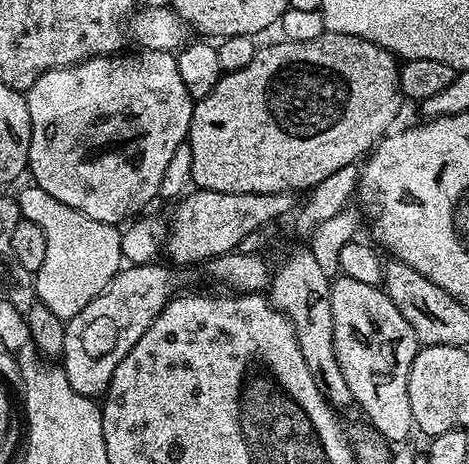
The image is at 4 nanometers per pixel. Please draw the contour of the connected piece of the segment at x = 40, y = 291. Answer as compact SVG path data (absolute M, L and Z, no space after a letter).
M36 185L29 186L16 195L21 218L35 222L44 231L44 238L47 241L44 263L33 276L34 294L36 299L48 309L52 309L58 318L67 321L74 318L76 313L80 313L94 297L101 294L119 268L123 266L122 231L115 224L92 221L92 217L64 205L64 201L56 201L52 193L44 193L44 189Z

